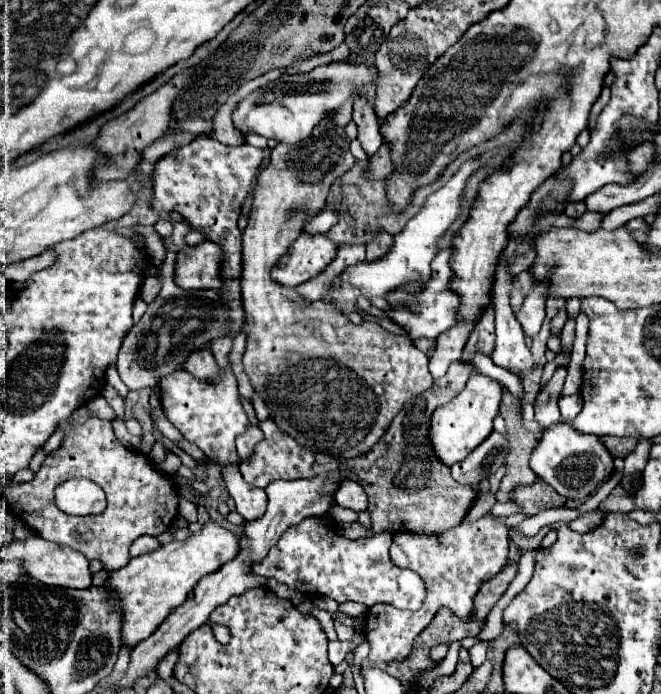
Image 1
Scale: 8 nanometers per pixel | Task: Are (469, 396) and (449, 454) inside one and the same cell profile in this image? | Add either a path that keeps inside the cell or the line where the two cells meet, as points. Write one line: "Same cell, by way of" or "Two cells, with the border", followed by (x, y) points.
Same cell, by way of (462, 409)

